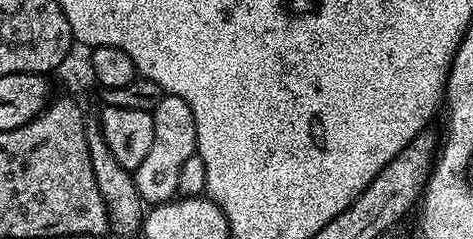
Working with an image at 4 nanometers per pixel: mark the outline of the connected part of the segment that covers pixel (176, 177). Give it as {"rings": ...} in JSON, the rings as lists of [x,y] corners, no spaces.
{"rings":[[[163,95],[162,101],[152,108],[154,118],[154,137],[152,150],[148,150],[148,158],[140,162],[138,168],[133,169],[135,186],[143,201],[147,205],[165,204],[167,200],[178,196],[178,183],[180,182],[180,168],[188,158],[192,158],[198,151],[196,142],[196,118],[184,102],[184,98]]]}

